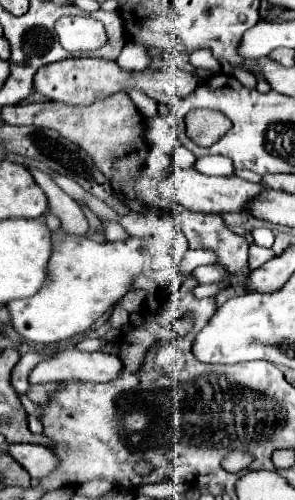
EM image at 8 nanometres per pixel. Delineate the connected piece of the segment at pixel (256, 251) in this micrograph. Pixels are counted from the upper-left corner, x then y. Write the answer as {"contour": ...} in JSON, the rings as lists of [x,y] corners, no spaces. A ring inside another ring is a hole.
{"contour":[[[251,244],[251,254],[249,254],[249,268],[257,268],[263,262],[267,262],[269,258],[273,258],[273,250],[267,248],[257,248],[255,244]]]}

